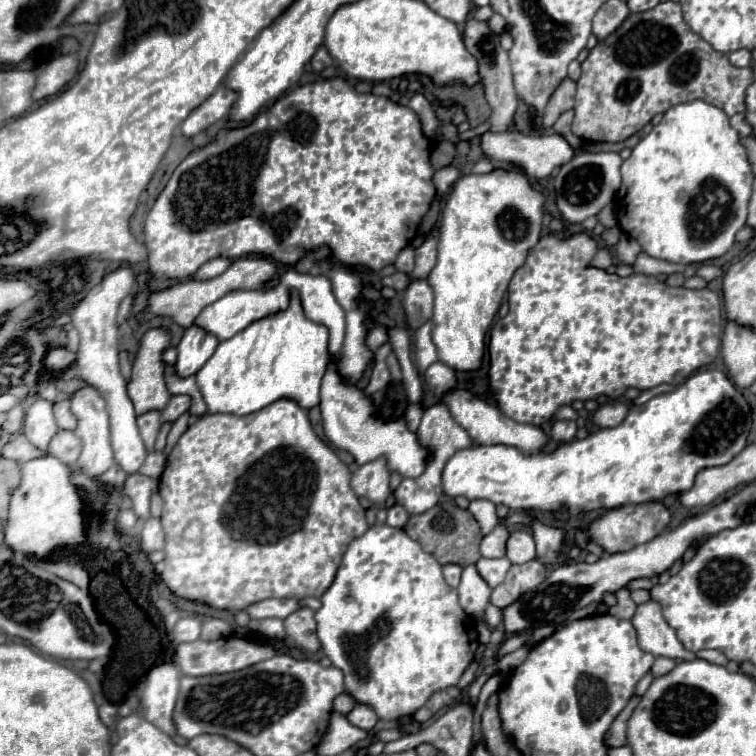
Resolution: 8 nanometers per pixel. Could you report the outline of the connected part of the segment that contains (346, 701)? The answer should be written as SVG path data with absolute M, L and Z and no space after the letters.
M347 692L339 694L339 696L333 700L333 708L335 708L335 712L341 712L341 714L347 714L353 706L355 706L355 700L353 700Z

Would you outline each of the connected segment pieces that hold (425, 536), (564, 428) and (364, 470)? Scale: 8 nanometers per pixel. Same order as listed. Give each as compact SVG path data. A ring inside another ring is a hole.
M441 500L435 508L423 512L423 514L409 516L409 522L403 528L403 532L407 532L407 536L411 536L415 542L419 542L423 546L423 550L429 552L431 556L435 556L435 560L439 560L441 564L465 566L465 564L475 564L475 560L479 560L479 542L483 538L479 524L475 518L471 524L469 510L461 510L451 500Z
M555 422L551 430L551 438L555 442L571 442L575 440L577 434L577 424L575 422Z
M383 458L359 466L351 476L351 488L357 496L371 500L373 504L383 504L389 496L389 470Z

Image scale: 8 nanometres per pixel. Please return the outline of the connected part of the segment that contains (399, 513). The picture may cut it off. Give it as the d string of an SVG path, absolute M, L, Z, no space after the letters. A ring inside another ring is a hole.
M393 504L391 508L387 508L387 524L393 528L403 528L403 524L407 522L407 510L401 504Z

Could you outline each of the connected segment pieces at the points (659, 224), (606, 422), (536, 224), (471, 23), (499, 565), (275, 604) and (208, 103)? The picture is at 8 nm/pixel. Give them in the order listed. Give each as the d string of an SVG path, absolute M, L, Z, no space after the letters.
M693 100L693 102L683 102L677 104L673 108L669 108L661 122L631 150L631 156L623 162L621 166L621 176L623 176L623 184L617 196L617 220L619 220L619 228L629 234L631 238L635 238L641 248L659 260L667 260L667 262L677 262L677 264L699 264L705 260L713 260L723 256L733 244L735 244L735 234L747 224L747 204L749 204L749 196L751 196L751 184L753 184L753 172L751 172L751 164L747 160L747 152L739 140L739 134L731 128L729 118L725 116L725 112L709 102L703 100Z
M611 402L611 404L601 406L601 408L591 416L591 420L593 420L593 424L597 424L599 428L615 428L615 426L619 426L619 424L625 420L627 412L629 412L629 406L627 406L625 402Z
M495 168L489 174L467 174L461 176L445 202L439 220L439 254L427 282L435 292L433 308L433 342L437 346L439 362L455 370L475 370L483 358L485 332L489 330L501 300L507 292L513 272L523 264L527 250L533 248L541 236L545 216L545 196L523 172Z
M467 20L465 22L465 28L463 28L463 40L465 40L465 46L467 50L479 60L479 74L485 78L483 80L483 86L485 86L485 98L491 106L491 118L481 124L477 128L477 132L485 132L485 130L495 130L495 132L503 132L507 130L507 126L511 124L511 118L517 110L517 104L519 104L519 96L515 94L515 88L513 88L513 76L511 76L511 62L509 62L509 54L499 46L499 34L491 32L489 24L487 22L481 22L481 20Z
M481 558L477 564L477 572L481 574L481 578L491 586L499 586L507 574L507 568L511 566L511 562L507 558L495 558L495 560L487 560L487 558Z
M287 598L287 600L261 600L249 604L243 612L247 612L251 618L287 618L295 608L299 608L299 600Z
M219 86L217 92L213 96L209 96L201 106L197 106L189 116L187 120L183 122L181 126L181 134L185 136L195 136L199 134L201 130L209 128L211 124L215 124L217 120L221 120L223 116L229 114L233 102L237 100L237 92L227 88L227 86Z

